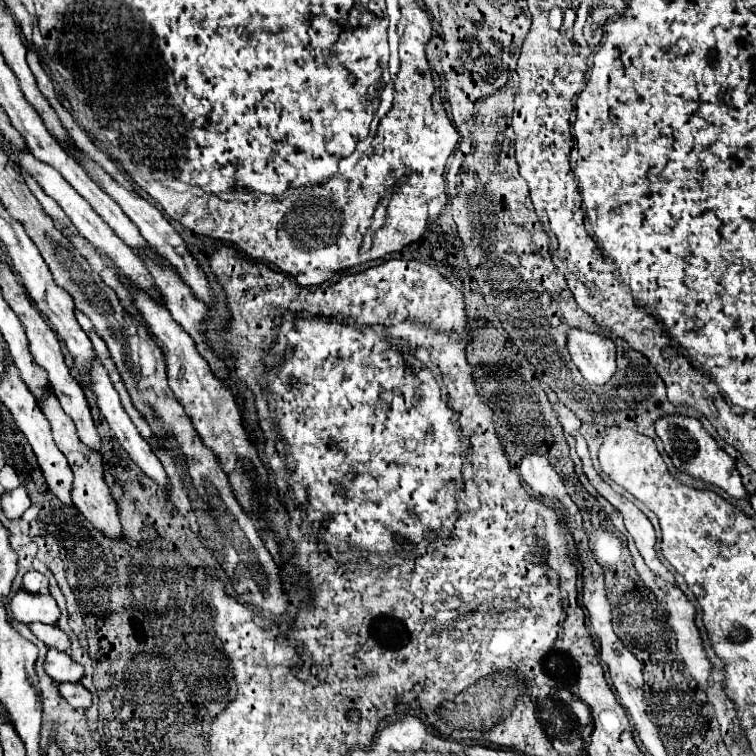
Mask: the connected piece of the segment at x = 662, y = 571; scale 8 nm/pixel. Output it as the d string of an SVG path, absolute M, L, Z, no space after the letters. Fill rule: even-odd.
M575 435L575 439L577 439L577 455L579 455L581 461L583 461L583 471L585 471L587 479L593 483L593 487L597 489L599 495L603 495L611 505L615 505L615 507L621 511L621 515L623 515L623 519L625 519L625 527L627 527L627 531L631 533L631 537L635 539L637 549L639 549L641 557L645 559L647 567L649 567L651 571L655 571L655 575L661 575L663 581L675 583L675 577L673 577L673 575L669 573L669 569L657 559L657 551L655 551L657 535L655 535L655 529L653 529L651 521L645 517L645 513L643 513L633 501L629 501L627 497L619 495L619 493L615 493L615 491L599 477L599 473L593 469L593 461L591 461L591 455L589 455L589 449L587 449L585 439L583 439L581 435Z

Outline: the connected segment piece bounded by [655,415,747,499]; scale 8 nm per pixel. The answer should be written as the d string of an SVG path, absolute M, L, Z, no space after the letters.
M683 415L661 417L655 423L655 431L657 431L659 439L663 441L665 453L671 457L671 461L679 473L685 473L695 481L703 481L703 483L709 483L713 487L719 487L735 499L747 497L745 487L741 483L741 477L735 469L735 461L723 449L719 449L715 439L711 435L707 435L707 431L701 427L701 423L697 419L683 417Z

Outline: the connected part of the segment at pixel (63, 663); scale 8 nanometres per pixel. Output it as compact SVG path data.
M55 649L47 651L43 669L55 683L77 683L83 677L83 667L77 665L67 653Z

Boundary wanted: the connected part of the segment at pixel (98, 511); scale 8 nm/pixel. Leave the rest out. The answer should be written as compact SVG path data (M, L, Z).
M49 389L43 391L43 395L39 397L39 407L41 407L43 415L49 419L55 443L57 443L59 451L67 457L69 467L73 471L73 487L71 487L71 499L73 499L73 503L85 515L85 519L91 521L107 537L119 537L121 535L121 523L119 523L119 517L117 517L117 505L115 505L115 501L113 501L113 497L109 493L107 483L103 481L101 455L97 451L91 451L91 447L85 447L85 443L77 435L75 423L71 421L71 417L67 413L63 413L61 403L57 401L57 397L55 397L53 391L49 391Z

